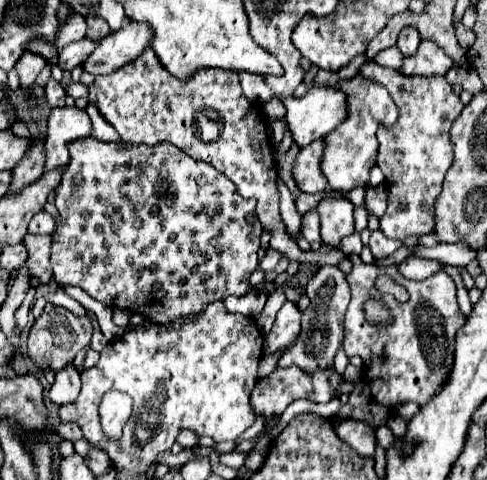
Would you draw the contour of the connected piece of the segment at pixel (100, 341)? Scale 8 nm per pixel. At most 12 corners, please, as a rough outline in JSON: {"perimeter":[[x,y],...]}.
{"perimeter":[[87,310],[94,328],[91,349],[103,351],[107,339],[103,337],[94,313]]}

